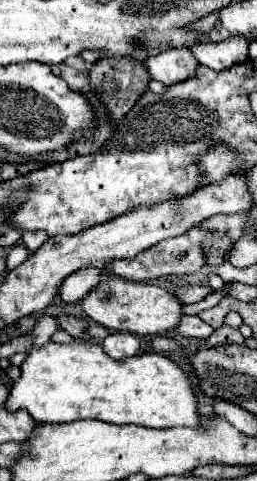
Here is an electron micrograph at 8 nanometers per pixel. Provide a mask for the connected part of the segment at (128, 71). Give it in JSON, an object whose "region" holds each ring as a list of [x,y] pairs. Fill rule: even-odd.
{"region":[[[100,59],[90,71],[90,85],[102,95],[102,103],[108,107],[114,121],[122,119],[140,95],[148,91],[148,71],[136,59]]]}

